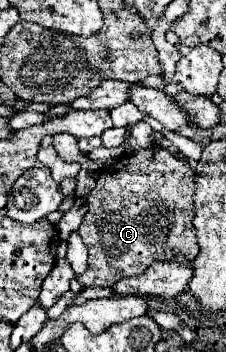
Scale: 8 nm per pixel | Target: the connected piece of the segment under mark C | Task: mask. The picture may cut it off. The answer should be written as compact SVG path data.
M150 144L148 148L136 150L130 156L122 156L112 166L104 168L98 174L96 186L92 188L88 202L88 212L78 228L78 234L82 242L88 248L88 270L78 276L78 282L84 288L96 288L96 286L114 286L118 280L126 276L138 276L144 274L146 268L156 262L194 262L194 256L198 256L198 242L194 232L194 168L172 156L170 152L162 150L156 144Z

